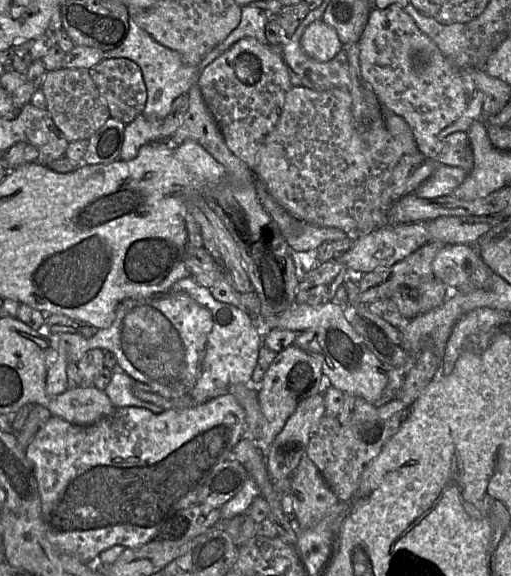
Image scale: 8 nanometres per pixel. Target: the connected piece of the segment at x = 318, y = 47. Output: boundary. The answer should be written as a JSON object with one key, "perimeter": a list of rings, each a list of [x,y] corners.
{"perimeter":[[[321,19],[306,27],[301,37],[301,46],[311,58],[327,62],[338,54],[343,44],[335,29]]]}

